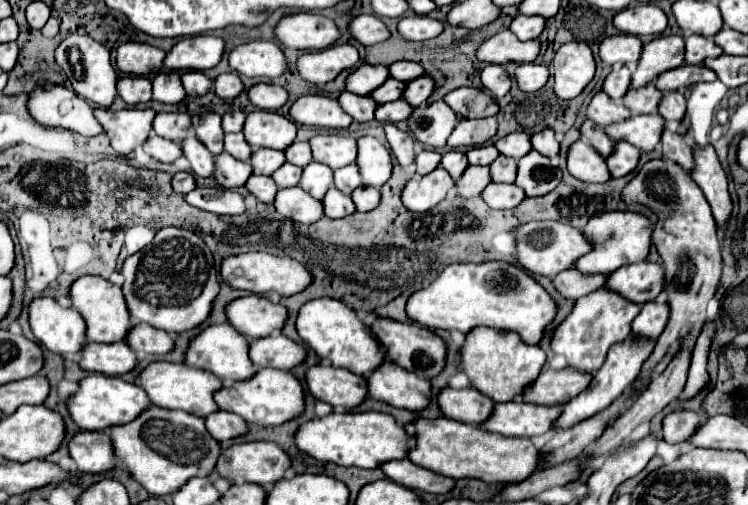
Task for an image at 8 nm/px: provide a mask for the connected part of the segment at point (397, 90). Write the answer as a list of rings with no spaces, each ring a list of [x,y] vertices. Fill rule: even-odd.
[[[388,77],[388,81],[386,81],[384,85],[380,85],[380,89],[374,89],[370,97],[372,97],[378,105],[382,105],[382,103],[390,103],[390,101],[400,99],[402,93],[404,93],[404,89],[406,89],[406,83]]]

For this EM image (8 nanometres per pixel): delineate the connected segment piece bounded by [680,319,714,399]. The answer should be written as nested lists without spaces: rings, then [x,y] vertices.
[[[710,319],[706,321],[706,325],[702,327],[702,333],[698,335],[694,349],[692,349],[692,359],[690,359],[690,371],[688,371],[688,379],[682,391],[682,399],[692,399],[696,397],[700,391],[704,391],[710,383],[710,375],[708,375],[708,353],[710,353],[710,345],[714,339],[714,327],[708,327],[708,323],[712,323]]]

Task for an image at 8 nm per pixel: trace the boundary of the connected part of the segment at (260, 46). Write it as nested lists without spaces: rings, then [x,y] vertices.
[[[252,41],[230,53],[230,65],[246,77],[278,79],[288,69],[284,51],[274,41]]]

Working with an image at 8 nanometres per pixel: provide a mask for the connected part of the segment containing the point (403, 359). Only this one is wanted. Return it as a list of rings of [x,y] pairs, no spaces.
[[[380,317],[372,325],[372,333],[388,349],[388,355],[386,355],[388,361],[394,361],[396,365],[400,365],[400,367],[416,373],[418,377],[424,377],[424,379],[432,379],[442,373],[442,369],[446,365],[446,343],[434,331],[424,329],[420,325],[414,325],[414,323],[400,323],[394,319]]]

